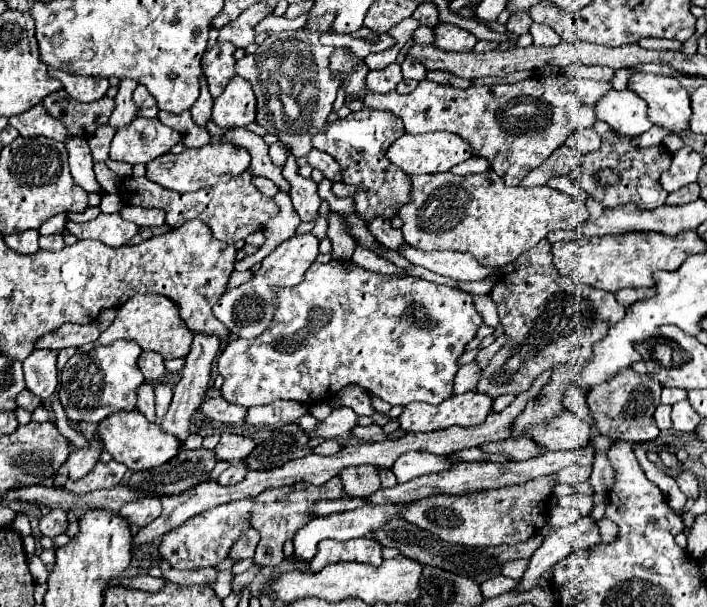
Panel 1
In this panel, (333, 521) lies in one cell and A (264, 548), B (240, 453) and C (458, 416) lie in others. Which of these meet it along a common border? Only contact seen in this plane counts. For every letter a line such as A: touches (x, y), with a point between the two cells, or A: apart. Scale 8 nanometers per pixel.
A: touches (300, 528)
B: apart
C: apart

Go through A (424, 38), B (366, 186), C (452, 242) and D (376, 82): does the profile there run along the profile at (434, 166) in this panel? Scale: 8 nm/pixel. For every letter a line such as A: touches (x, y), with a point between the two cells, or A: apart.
A: apart
B: touches (392, 162)
C: touches (429, 173)
D: apart

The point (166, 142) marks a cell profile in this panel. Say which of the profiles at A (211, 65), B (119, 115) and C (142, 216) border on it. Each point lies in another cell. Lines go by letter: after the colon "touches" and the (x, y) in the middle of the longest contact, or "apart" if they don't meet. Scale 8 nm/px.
A: apart
B: touches (127, 124)
C: apart

